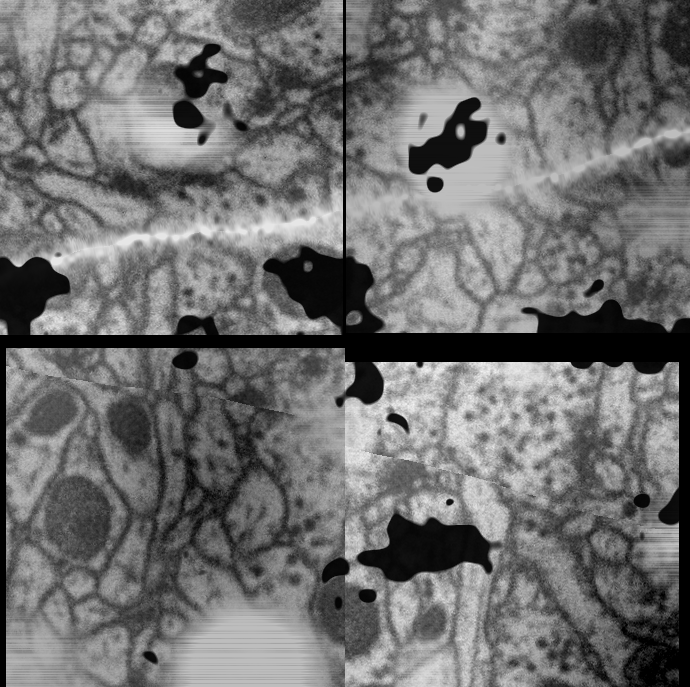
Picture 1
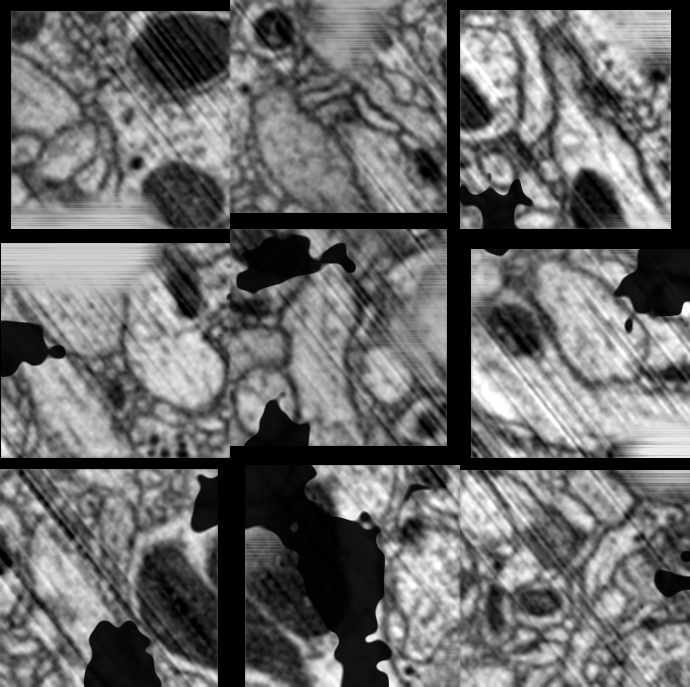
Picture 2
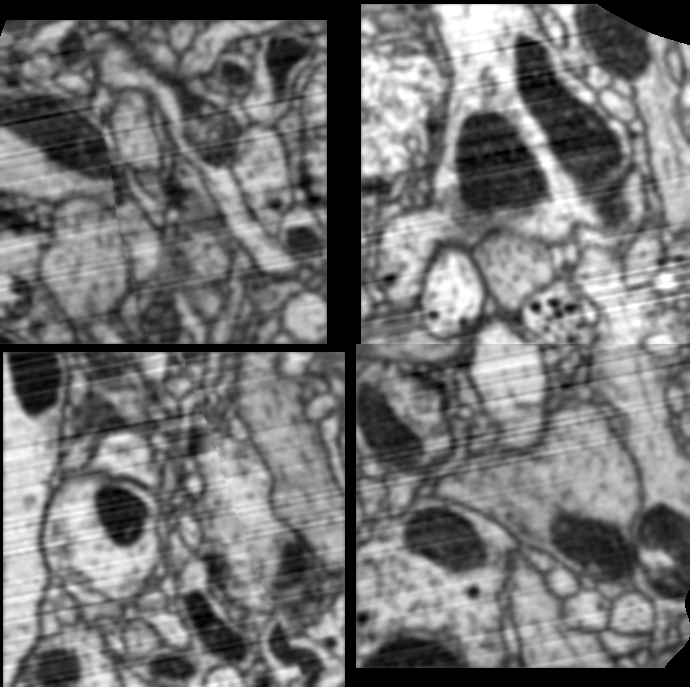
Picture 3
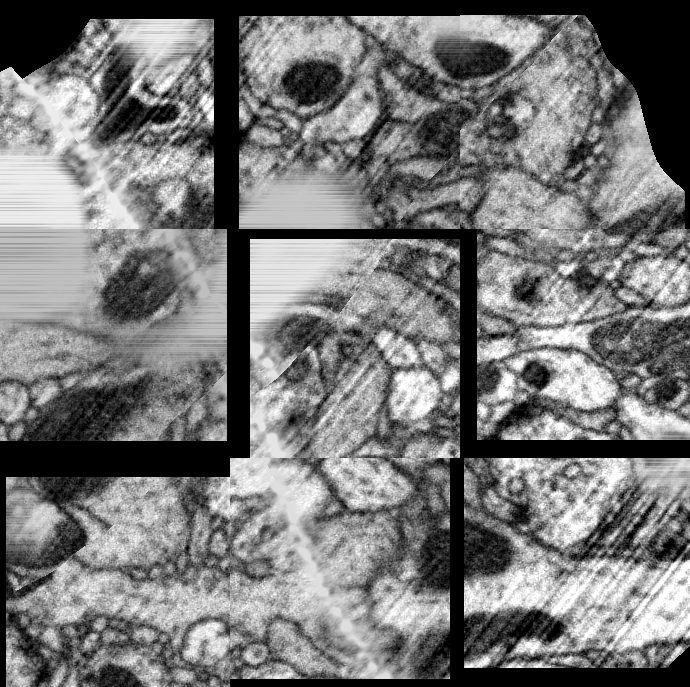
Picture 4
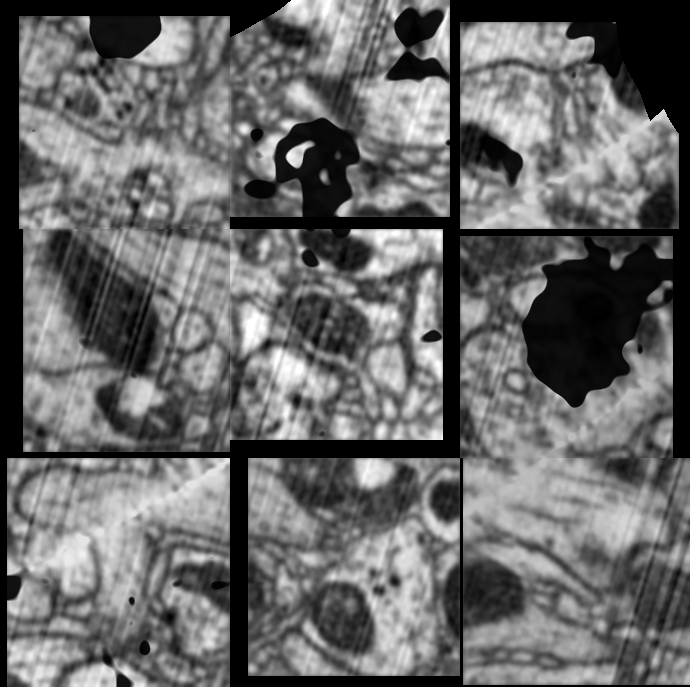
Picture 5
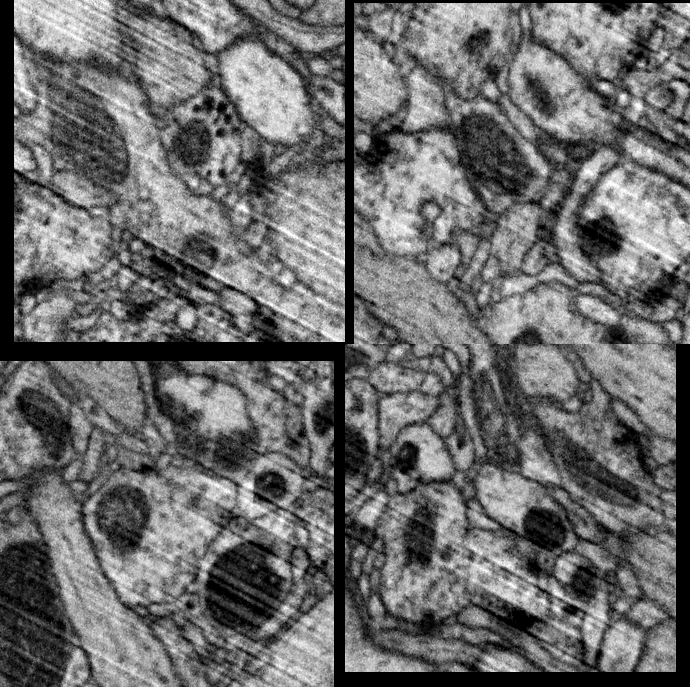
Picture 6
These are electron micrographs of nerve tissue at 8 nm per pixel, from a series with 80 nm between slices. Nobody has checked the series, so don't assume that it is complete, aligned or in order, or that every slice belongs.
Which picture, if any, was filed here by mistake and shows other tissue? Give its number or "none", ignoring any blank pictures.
1

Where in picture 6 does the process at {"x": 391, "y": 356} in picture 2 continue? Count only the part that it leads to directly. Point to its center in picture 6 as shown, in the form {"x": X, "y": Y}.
{"x": 623, "y": 643}

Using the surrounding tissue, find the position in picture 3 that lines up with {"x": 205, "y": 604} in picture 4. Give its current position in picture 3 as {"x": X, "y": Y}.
{"x": 624, "y": 351}

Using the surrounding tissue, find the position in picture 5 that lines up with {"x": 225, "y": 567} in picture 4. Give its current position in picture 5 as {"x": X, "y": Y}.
{"x": 162, "y": 118}

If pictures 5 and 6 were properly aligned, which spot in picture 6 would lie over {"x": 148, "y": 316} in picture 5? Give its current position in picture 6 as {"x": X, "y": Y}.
{"x": 64, "y": 665}

